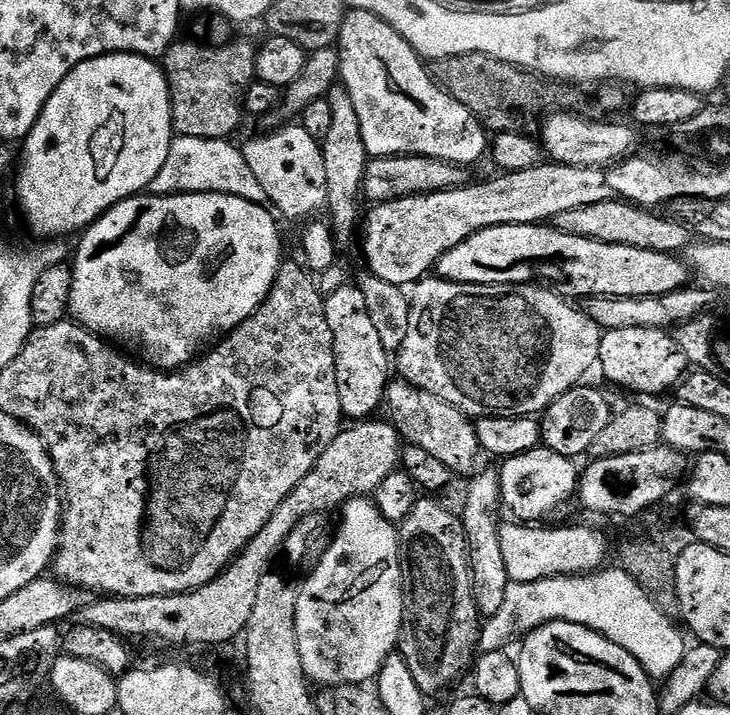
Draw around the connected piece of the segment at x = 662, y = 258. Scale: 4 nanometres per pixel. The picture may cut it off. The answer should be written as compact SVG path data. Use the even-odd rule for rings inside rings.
M507 224L506 226L483 228L481 232L479 232L478 234L474 234L470 238L466 238L466 242L462 242L458 246L454 246L454 250L450 250L448 253L446 253L446 255L436 263L434 272L435 275L441 280L453 280L454 282L458 282L459 284L530 284L533 282L543 282L548 286L556 286L552 284L568 284L569 290L572 291L574 295L584 296L583 298L591 298L594 296L661 296L662 294L666 294L667 292L673 292L674 290L685 287L685 285L689 283L688 274L690 276L689 265L685 263L685 261L681 259L679 255L670 252L655 252L654 250L648 250L646 248L635 248L634 246L628 246L626 244L603 244L601 240L591 240L590 238L586 238L585 236L575 236L570 232L561 232L560 229L555 226L545 226L544 224Z

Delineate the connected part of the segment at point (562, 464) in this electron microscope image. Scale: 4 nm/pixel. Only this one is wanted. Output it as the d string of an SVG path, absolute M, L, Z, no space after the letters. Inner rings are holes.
M546 447L522 455L507 457L499 469L500 497L505 509L515 515L517 521L532 524L554 513L571 497L575 497L579 487L579 471L569 457L559 455Z

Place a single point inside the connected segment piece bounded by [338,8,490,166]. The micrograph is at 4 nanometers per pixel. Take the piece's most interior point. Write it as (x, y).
(403, 111)

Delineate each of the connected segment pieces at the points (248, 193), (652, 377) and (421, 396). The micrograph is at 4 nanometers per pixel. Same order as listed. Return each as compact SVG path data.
M181 136L175 137L171 144L170 154L166 158L166 165L162 168L157 176L156 190L159 195L180 195L180 193L200 193L200 192L212 192L212 193L226 193L234 197L242 197L244 200L256 200L259 197L260 191L257 184L256 176L252 172L248 162L246 162L243 149L237 145L234 146L233 141L220 140L220 139L204 139L197 136Z
M631 328L610 330L601 335L598 368L604 371L610 383L652 396L667 388L675 389L683 381L690 365L671 331L662 328Z
M396 378L389 383L387 389L386 408L387 406L392 411L391 423L396 425L397 432L409 445L426 450L453 474L468 471L471 473L477 467L476 459L482 456L482 449L475 423L459 412L453 404L446 403L426 390L416 388L403 378Z

